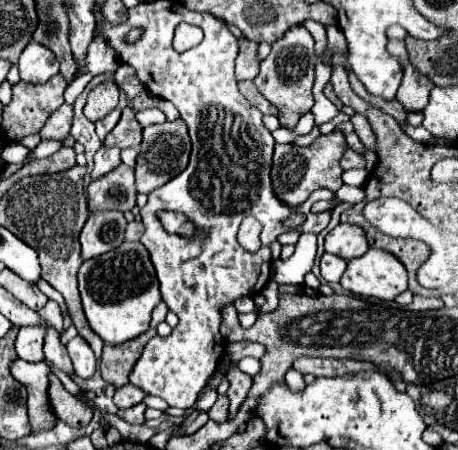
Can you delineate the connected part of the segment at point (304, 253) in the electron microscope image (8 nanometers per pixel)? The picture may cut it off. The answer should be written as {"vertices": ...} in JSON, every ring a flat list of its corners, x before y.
{"vertices":[[303,233,295,245,295,253,289,259,278,259,273,262,277,283,295,285,295,287,303,285,305,275,313,269,315,255,317,255,317,235,315,233]]}

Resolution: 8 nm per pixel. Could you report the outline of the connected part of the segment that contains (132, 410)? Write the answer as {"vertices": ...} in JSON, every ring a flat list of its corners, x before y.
{"vertices":[[139,403,139,405,129,407,129,409,119,409,117,415,121,419,125,419,127,423,145,423,145,405]]}

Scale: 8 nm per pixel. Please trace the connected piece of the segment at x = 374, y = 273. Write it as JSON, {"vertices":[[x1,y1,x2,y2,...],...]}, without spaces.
{"vertices":[[369,249,365,255,349,261,347,271,341,277,341,285,359,297,377,297,383,301,393,301,399,293,407,291,407,269,401,261,397,261,393,253,383,249]]}

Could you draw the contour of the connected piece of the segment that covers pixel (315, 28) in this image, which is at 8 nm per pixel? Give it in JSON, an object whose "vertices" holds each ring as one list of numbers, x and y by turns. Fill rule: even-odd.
{"vertices":[[307,20,302,24,315,40,315,53,317,60,321,60,326,51,326,29,323,25,313,20]]}

